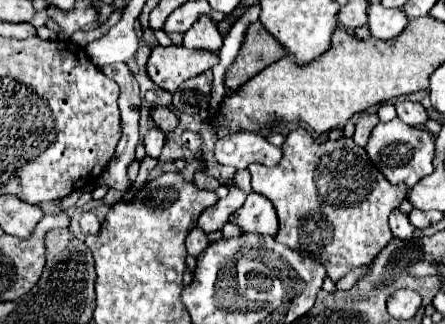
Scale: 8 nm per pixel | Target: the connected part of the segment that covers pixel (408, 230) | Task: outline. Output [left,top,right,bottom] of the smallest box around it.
[389,210,415,240]

